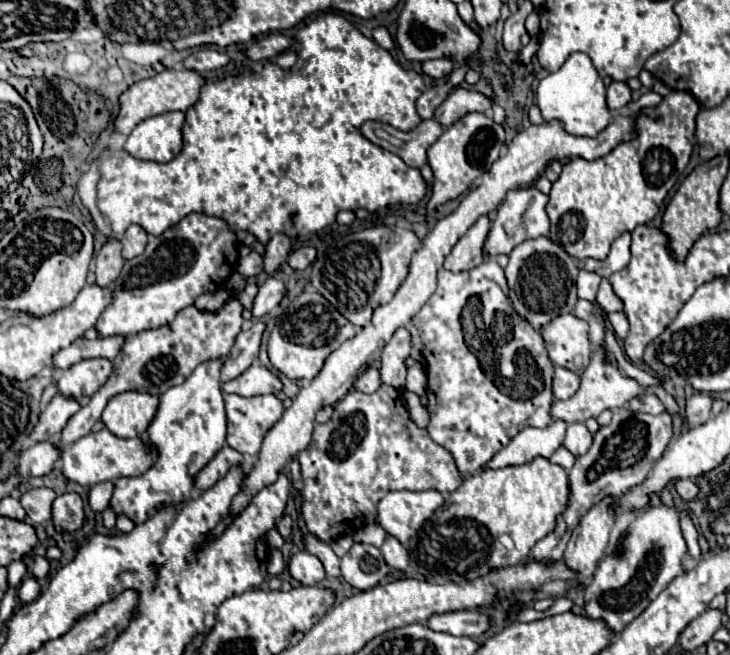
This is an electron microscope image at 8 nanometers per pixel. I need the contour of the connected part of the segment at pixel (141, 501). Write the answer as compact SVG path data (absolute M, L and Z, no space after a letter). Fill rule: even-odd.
M225 358L201 362L181 386L169 388L161 396L159 410L147 430L147 442L157 448L159 458L143 476L137 476L135 480L119 478L115 482L115 490L113 490L113 498L111 498L111 506L113 506L115 514L125 514L135 524L139 524L141 520L149 518L149 512L153 512L153 508L157 508L161 504L179 504L179 502L185 502L191 498L195 474L225 446L225 406L223 406L223 396L219 392L219 372L221 372L223 362L225 362Z

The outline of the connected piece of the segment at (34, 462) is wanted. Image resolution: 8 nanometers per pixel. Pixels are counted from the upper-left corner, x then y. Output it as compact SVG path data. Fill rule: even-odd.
M39 442L33 448L21 452L21 460L17 464L19 468L19 476L29 480L33 476L45 476L53 470L55 462L59 460L61 450L57 444L53 442Z

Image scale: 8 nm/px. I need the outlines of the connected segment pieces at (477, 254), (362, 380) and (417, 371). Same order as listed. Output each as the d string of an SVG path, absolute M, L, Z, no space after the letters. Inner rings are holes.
M481 216L465 236L459 238L459 242L453 246L451 254L445 258L445 268L451 272L463 272L479 266L485 260L483 244L487 240L487 234L491 230L491 220L487 216Z
M369 368L369 370L365 370L357 380L355 380L355 390L359 390L359 392L375 392L377 388L379 388L379 384L381 384L381 380L379 380L379 370L375 370L375 368Z
M417 362L417 364L415 364L413 368L409 368L409 372L407 372L407 390L423 396L423 394L425 394L425 384L427 384L425 366Z

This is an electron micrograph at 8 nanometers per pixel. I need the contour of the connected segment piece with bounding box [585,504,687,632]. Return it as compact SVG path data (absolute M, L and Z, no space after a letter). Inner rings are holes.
M649 506L643 514L639 514L629 528L623 532L621 536L621 554L615 556L613 552L607 552L605 558L597 564L595 576L591 580L591 584L585 588L585 614L589 618L599 618L605 620L607 626L613 632L621 632L633 618L637 618L653 598L659 596L661 590L665 590L669 586L669 582L679 576L681 572L685 572L681 568L681 558L687 550L687 544L683 540L681 528L679 528L679 516L677 510L673 506Z

